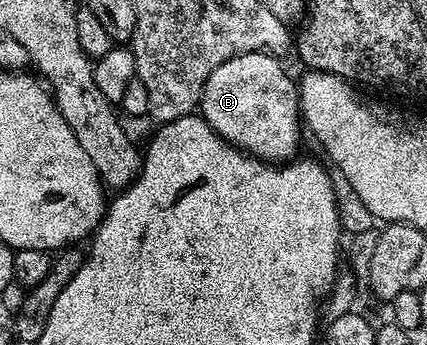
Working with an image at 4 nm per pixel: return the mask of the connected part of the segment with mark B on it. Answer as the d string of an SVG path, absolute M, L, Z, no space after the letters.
M249 52L241 56L233 56L233 60L225 60L205 80L203 95L199 101L198 113L215 131L229 144L239 150L245 150L252 158L262 158L272 164L283 164L294 159L299 150L299 126L301 130L301 115L299 113L299 92L296 79L287 75L280 59L274 54Z

